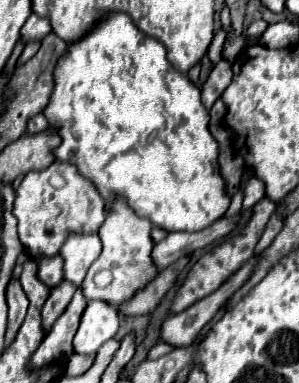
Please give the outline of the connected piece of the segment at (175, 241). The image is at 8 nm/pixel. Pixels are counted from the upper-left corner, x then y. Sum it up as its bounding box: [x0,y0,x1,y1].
[150,216,238,270]

